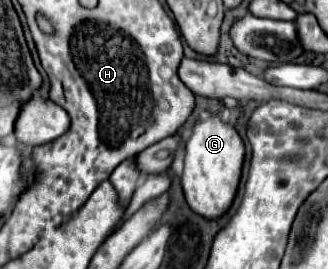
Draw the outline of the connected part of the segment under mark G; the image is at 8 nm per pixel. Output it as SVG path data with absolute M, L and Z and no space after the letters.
M210 114L206 120L198 118L190 128L190 136L186 140L186 156L182 172L182 188L190 208L210 220L224 214L234 200L240 182L242 162L244 162L244 142L238 136L236 128L224 122L218 114Z

